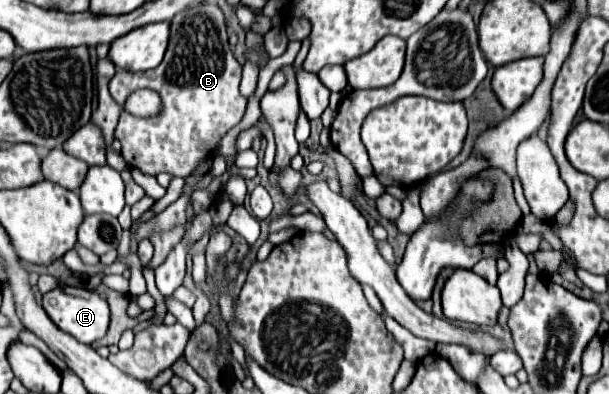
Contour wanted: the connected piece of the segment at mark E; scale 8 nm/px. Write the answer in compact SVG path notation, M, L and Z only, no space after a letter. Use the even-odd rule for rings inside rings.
M55 288L43 294L43 310L55 322L55 326L59 326L59 330L63 330L65 334L71 334L83 344L93 344L95 340L101 340L109 328L107 302L97 292L89 292L85 288ZM65 292L75 292L75 296Z

